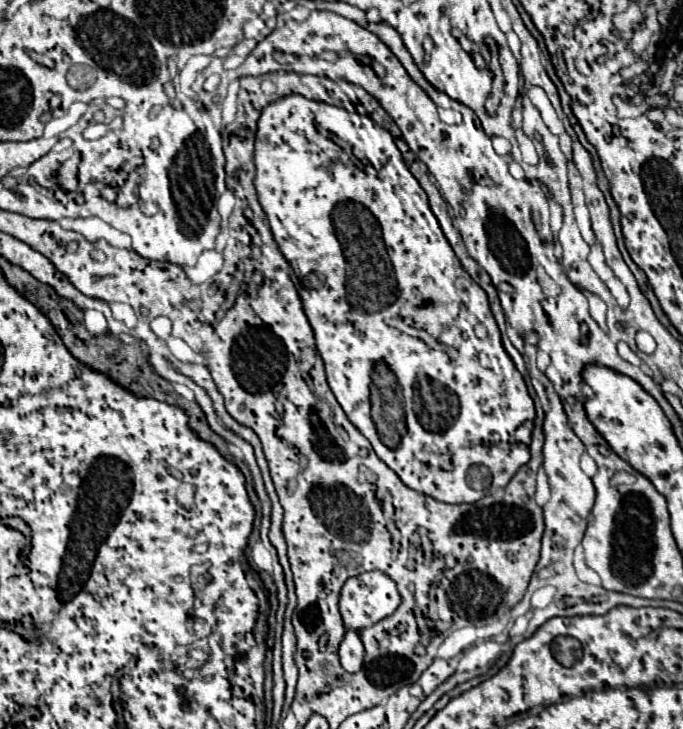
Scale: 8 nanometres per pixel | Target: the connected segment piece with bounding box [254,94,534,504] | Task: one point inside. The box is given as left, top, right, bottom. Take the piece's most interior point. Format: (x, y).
(333, 184)

